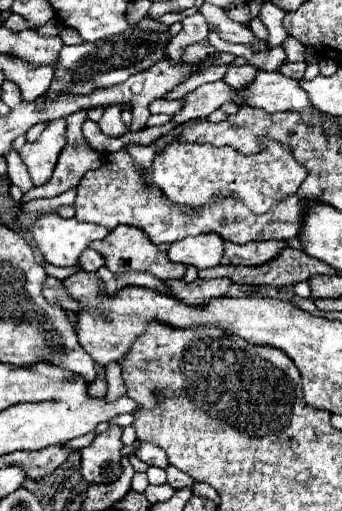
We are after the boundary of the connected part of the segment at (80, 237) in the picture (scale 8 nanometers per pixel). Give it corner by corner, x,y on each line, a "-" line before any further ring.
57,213
41,215
33,225
35,243
47,263
57,267
77,265
83,249
89,247
93,239
103,239
109,231
93,225
79,223
73,219
63,219

